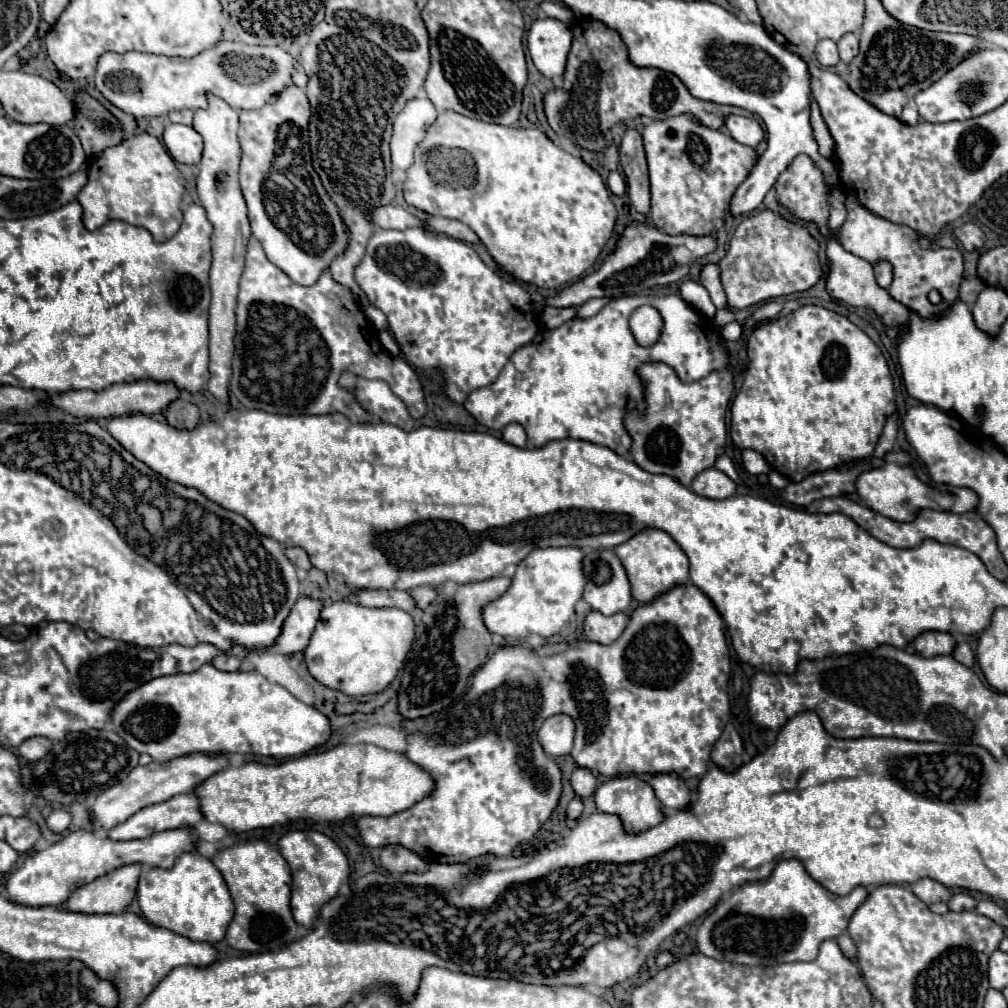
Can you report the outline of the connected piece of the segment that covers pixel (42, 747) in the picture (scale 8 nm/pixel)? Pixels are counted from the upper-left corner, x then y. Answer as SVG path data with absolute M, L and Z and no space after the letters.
M32 737L32 739L26 739L20 747L18 747L18 753L20 757L28 759L28 761L40 761L46 757L46 753L52 749L52 741L46 739L46 737Z

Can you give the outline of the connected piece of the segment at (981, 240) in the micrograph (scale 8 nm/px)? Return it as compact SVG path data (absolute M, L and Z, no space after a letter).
M964 223L962 227L954 229L954 235L956 235L958 241L964 245L966 251L978 251L978 249L982 249L984 243L986 243L984 231L982 231L978 225L974 225L974 223Z

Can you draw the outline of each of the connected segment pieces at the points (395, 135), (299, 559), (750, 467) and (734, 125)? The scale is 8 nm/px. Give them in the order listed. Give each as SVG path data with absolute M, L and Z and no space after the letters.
M416 97L406 101L404 109L394 119L392 131L392 163L394 167L406 171L414 161L414 147L420 143L428 127L436 121L436 109L428 97Z
M288 547L286 549L286 557L296 565L296 567L300 567L300 569L312 569L312 563L310 563L310 559L308 559L308 553L304 551L304 549L300 549L300 547Z
M744 449L742 451L742 461L746 471L750 471L752 475L760 475L760 473L768 473L770 467L764 461L764 457L760 453L754 453L754 449Z
M730 115L726 117L724 121L724 127L726 131L742 145L750 145L750 147L756 147L764 133L762 133L762 127L758 121L754 119L748 119L748 117L740 117L740 115Z

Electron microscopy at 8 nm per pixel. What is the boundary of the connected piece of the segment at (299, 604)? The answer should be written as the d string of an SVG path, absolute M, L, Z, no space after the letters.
M300 597L296 601L296 605L292 607L288 619L284 621L284 627L282 627L282 633L280 637L276 639L276 643L270 647L270 649L264 649L264 651L270 651L270 653L284 653L284 655L290 655L290 653L298 653L298 651L304 651L308 647L308 641L314 633L314 627L318 623L318 617L320 617L320 611L324 609L324 603L320 599L310 599L310 597Z

